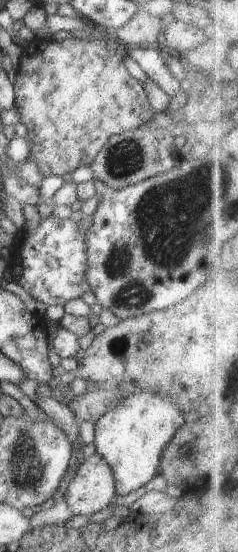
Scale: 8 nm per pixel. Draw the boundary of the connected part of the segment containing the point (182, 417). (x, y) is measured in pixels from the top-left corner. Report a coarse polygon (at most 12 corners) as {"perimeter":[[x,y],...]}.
{"perimeter":[[158,392],[125,394],[95,422],[117,496],[159,474],[188,417]]}

